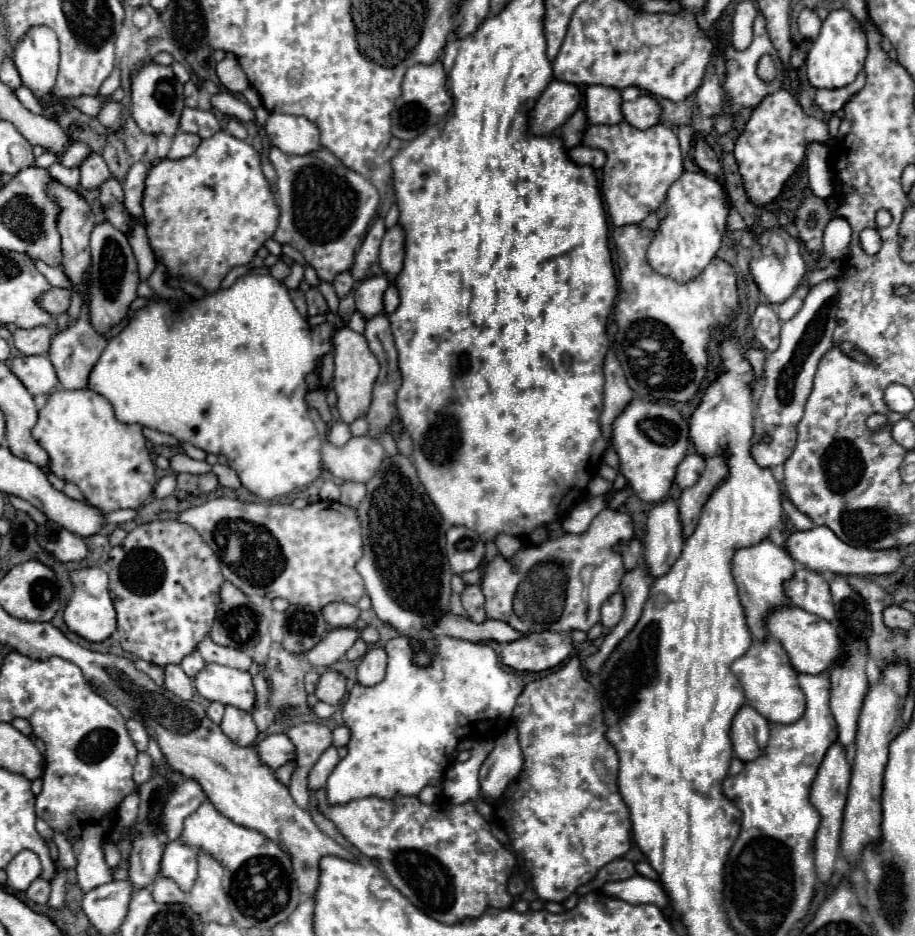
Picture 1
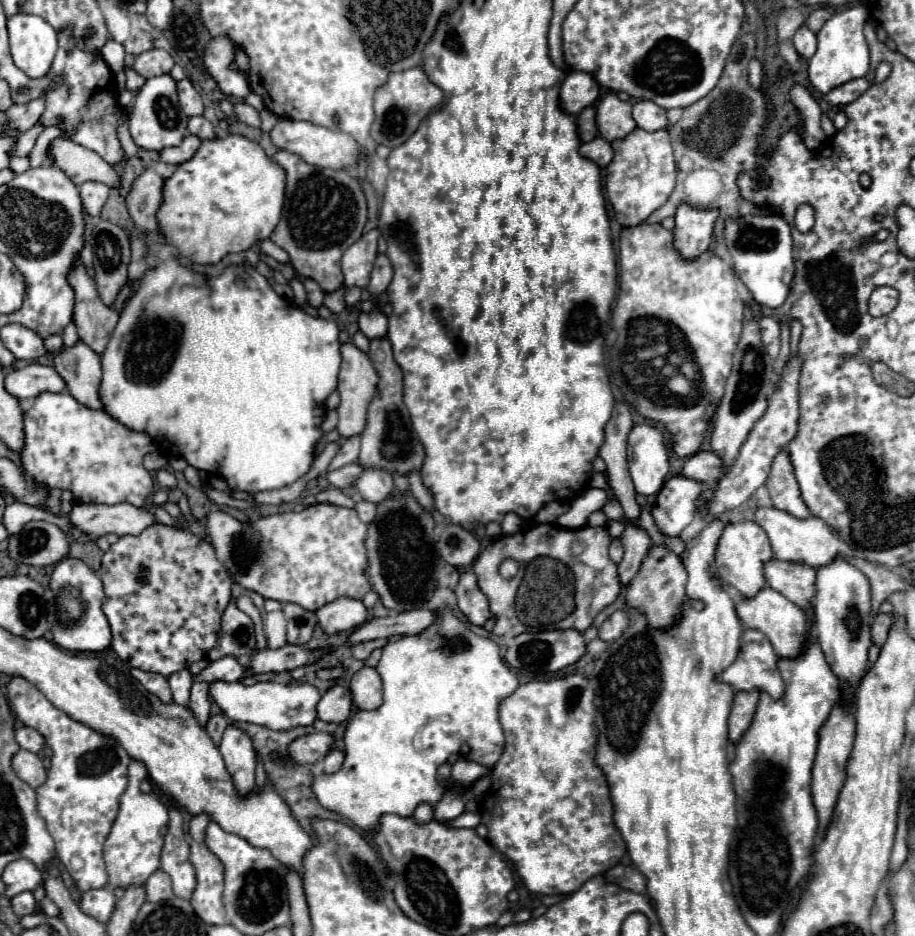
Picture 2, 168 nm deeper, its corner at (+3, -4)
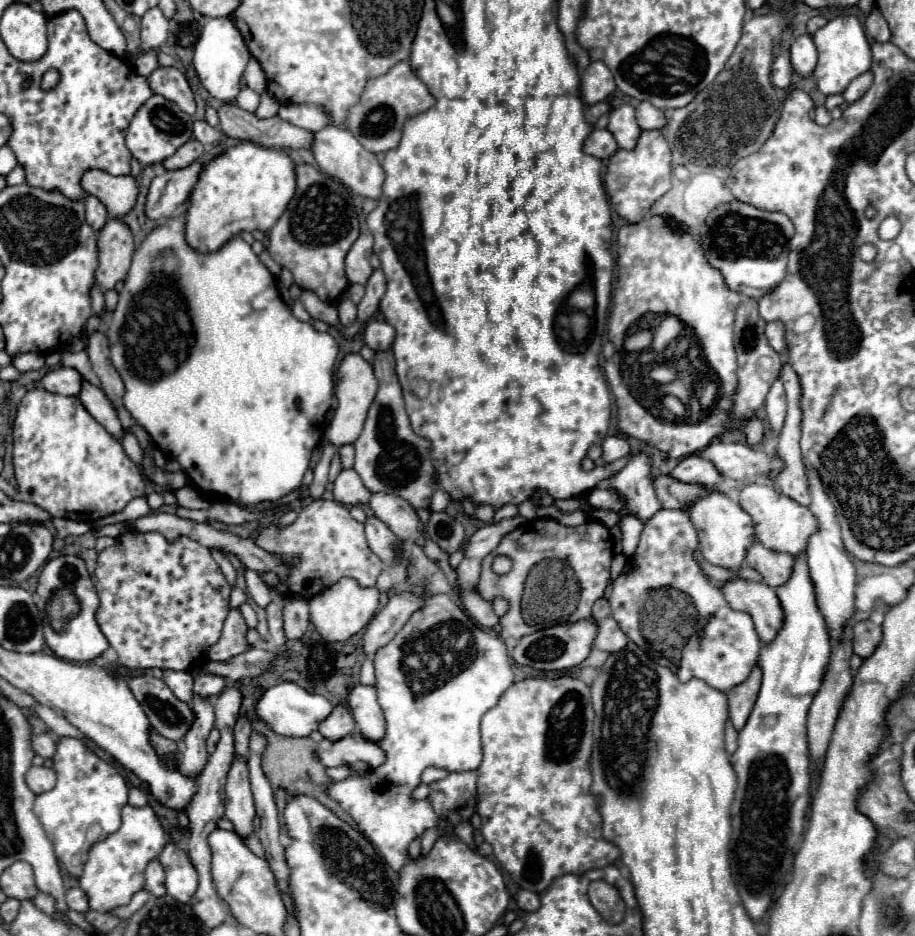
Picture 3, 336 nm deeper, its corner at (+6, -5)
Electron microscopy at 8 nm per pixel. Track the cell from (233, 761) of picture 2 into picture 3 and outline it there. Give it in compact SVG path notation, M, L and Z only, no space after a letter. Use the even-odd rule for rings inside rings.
M234 755L232 767L228 771L226 781L226 813L224 817L234 823L234 831L238 835L250 835L254 825L252 819L256 815L254 799L250 791L250 777L248 777L248 763L242 755Z

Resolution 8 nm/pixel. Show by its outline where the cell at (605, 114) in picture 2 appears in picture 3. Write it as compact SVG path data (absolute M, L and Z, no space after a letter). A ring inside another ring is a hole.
M622 105L608 115L608 131L614 135L620 149L634 149L636 139L640 137L640 127L634 117L632 105Z

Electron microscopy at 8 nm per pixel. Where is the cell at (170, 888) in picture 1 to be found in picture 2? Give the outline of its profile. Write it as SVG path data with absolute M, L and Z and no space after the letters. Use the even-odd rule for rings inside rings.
M155 870L145 882L145 894L147 894L149 902L159 902L159 900L173 898L171 878L163 870Z

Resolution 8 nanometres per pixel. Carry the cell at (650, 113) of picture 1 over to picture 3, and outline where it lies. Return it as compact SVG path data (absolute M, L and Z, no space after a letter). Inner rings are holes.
M642 101L636 107L636 121L640 129L662 129L666 125L666 117L662 109L656 109L652 103Z

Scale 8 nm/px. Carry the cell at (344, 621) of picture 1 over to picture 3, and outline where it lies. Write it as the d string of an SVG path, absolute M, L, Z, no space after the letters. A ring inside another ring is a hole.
M344 577L330 589L324 589L310 599L310 621L326 641L346 641L360 629L364 629L374 617L380 603L380 593L374 587L362 589L354 579Z

